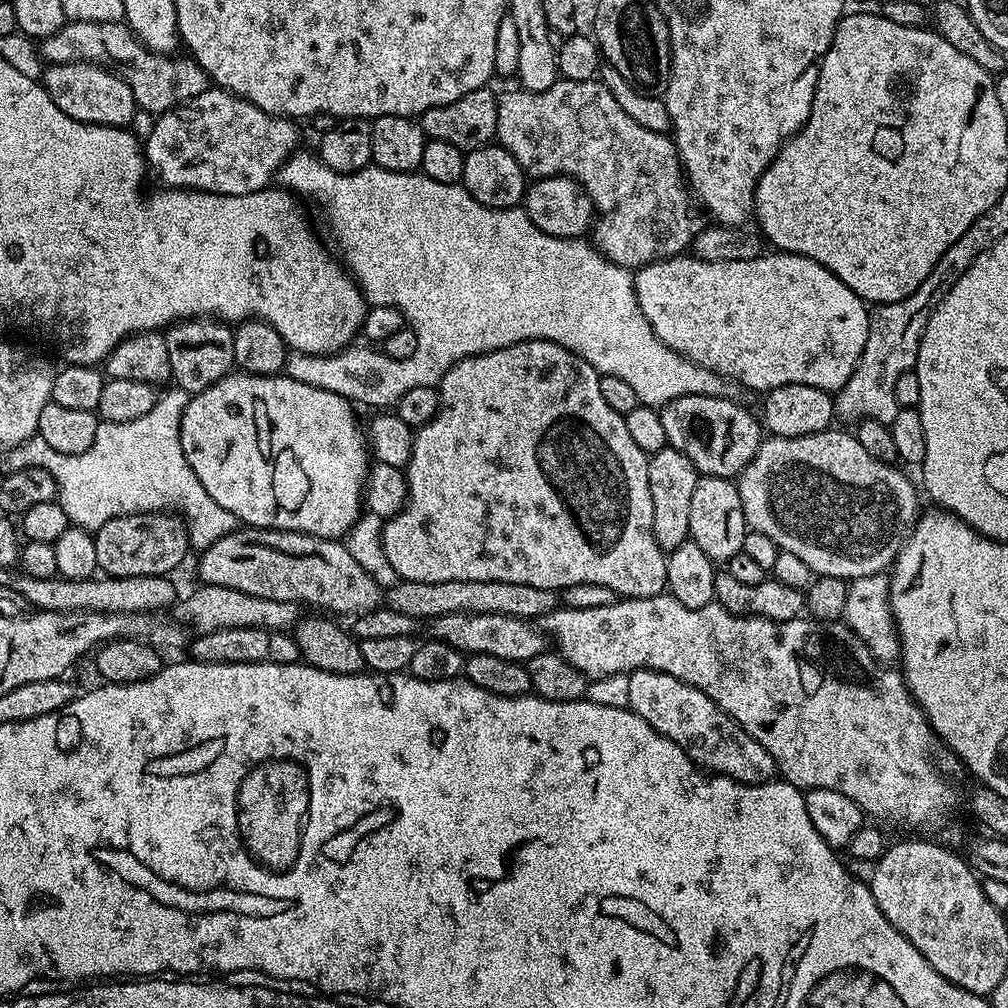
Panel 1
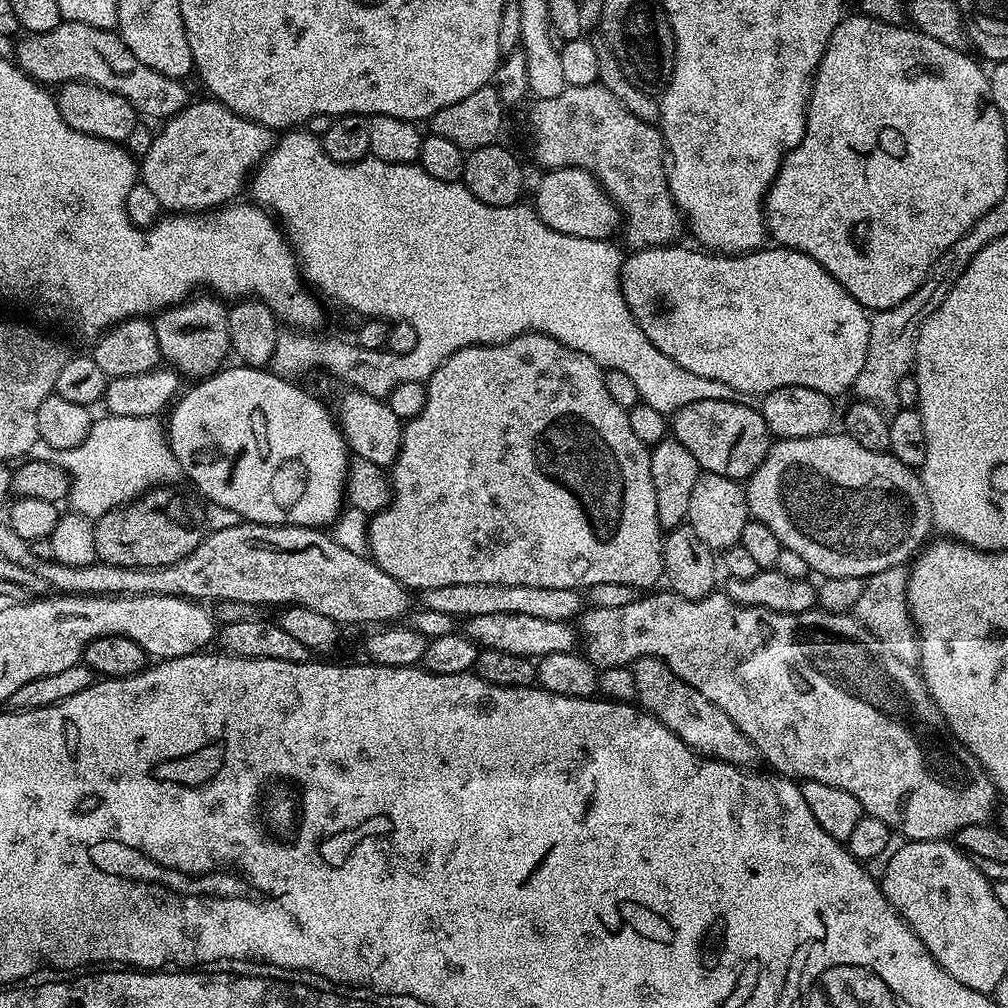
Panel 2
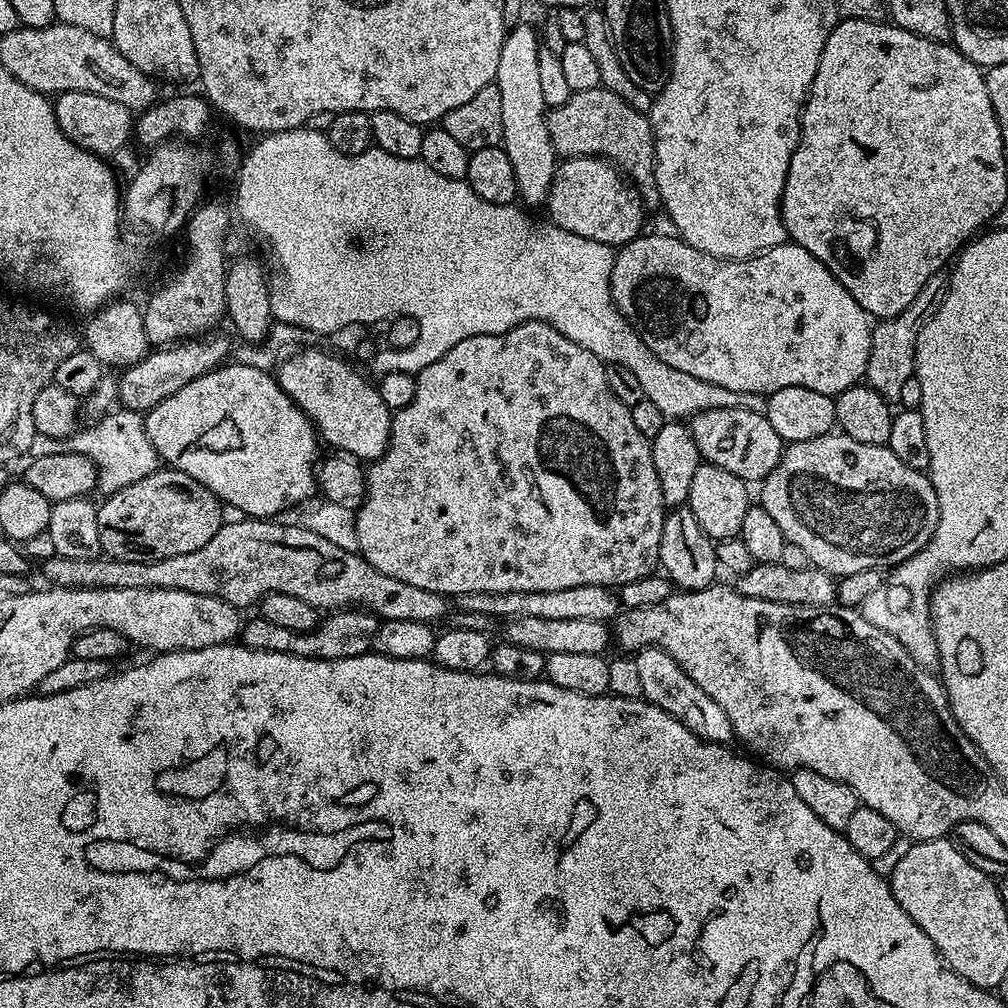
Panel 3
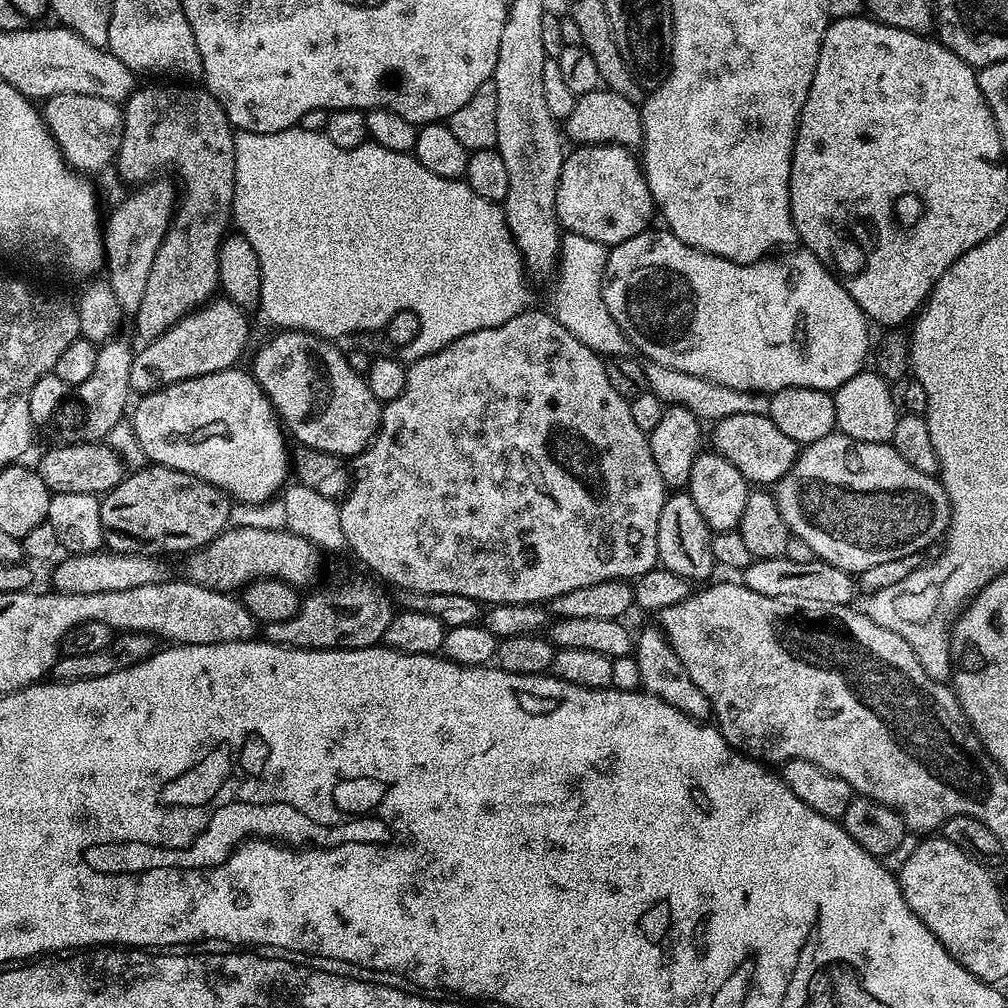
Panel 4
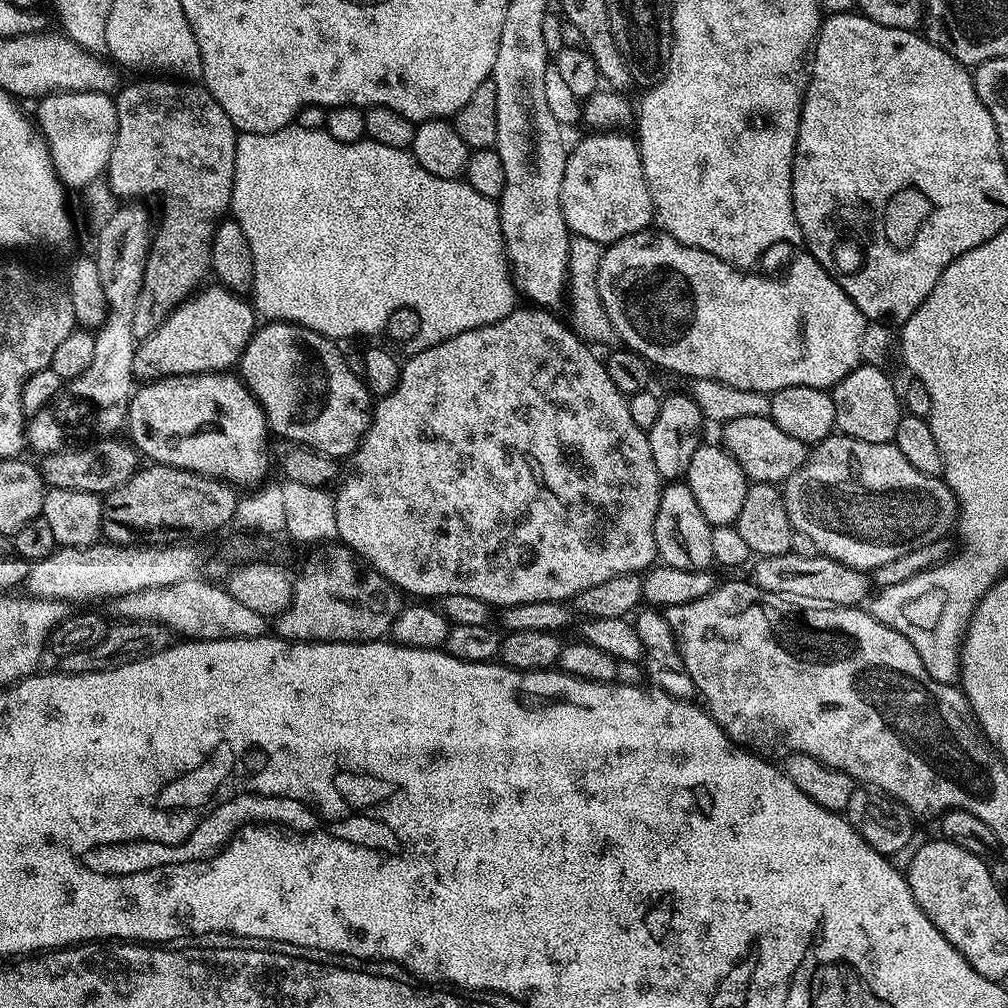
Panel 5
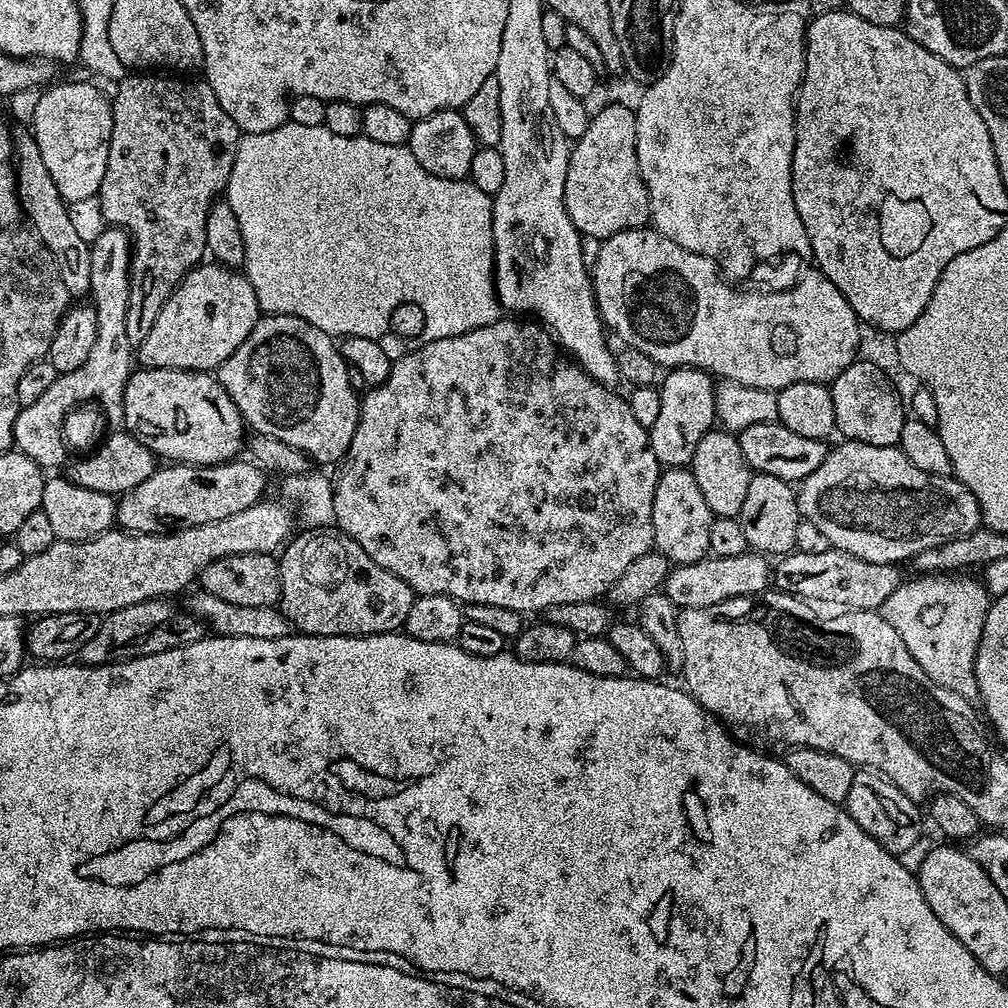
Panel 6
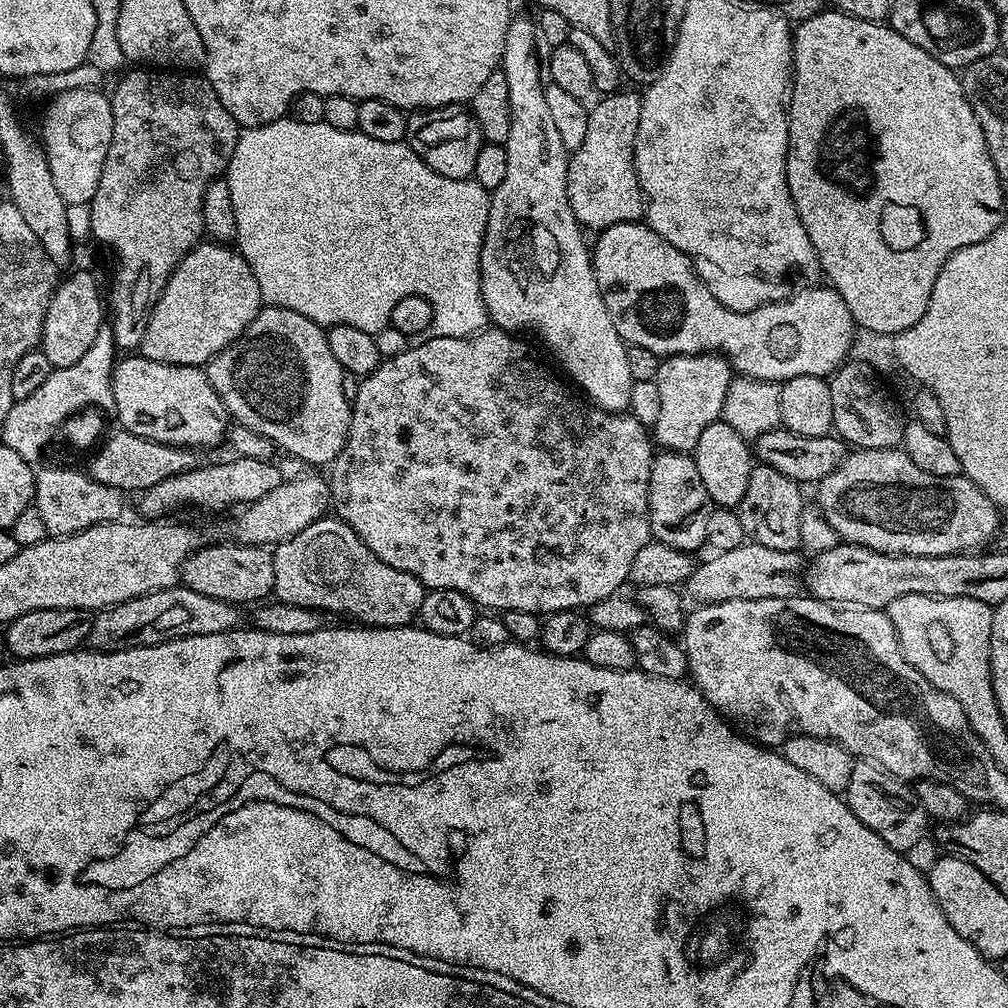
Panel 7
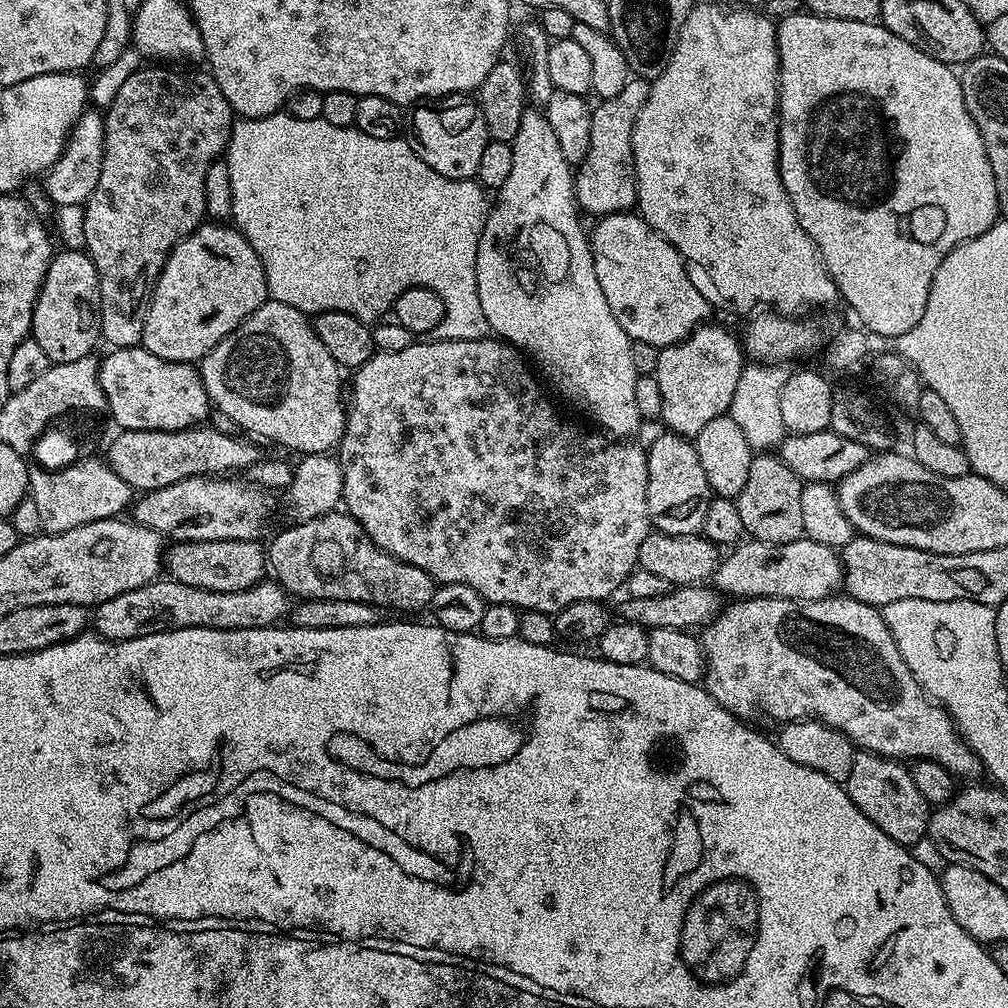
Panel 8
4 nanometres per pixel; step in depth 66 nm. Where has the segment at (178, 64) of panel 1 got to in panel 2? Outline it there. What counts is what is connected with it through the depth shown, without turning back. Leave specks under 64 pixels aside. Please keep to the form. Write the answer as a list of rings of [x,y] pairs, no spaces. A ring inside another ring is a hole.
[[[66,20],[54,26],[54,30],[34,32],[23,38],[25,40],[15,41],[14,63],[38,84],[59,86],[69,80],[85,80],[87,84],[96,84],[114,94],[122,94],[137,114],[149,116],[155,122],[175,116],[189,103],[188,88],[184,85],[187,83],[138,62],[126,42],[122,42],[119,31]]]

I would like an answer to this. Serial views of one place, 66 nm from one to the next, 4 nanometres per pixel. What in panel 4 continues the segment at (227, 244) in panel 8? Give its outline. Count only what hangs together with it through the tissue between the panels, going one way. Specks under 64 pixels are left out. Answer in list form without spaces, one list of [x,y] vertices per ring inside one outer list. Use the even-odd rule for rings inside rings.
[[[213,298],[196,311],[183,316],[166,334],[143,345],[133,355],[130,386],[133,393],[147,394],[190,378],[221,372],[233,367],[248,344],[248,316],[233,300]]]

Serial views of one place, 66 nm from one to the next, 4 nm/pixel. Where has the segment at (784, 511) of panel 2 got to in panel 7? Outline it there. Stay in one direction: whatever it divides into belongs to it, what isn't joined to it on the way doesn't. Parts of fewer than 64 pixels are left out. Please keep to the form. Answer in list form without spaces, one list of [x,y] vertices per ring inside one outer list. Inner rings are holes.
[[[858,448],[849,451],[844,461],[815,485],[815,507],[834,526],[841,541],[861,544],[891,556],[959,556],[980,550],[996,535],[1002,513],[987,494],[961,474],[939,480],[934,474],[914,466],[900,448]]]

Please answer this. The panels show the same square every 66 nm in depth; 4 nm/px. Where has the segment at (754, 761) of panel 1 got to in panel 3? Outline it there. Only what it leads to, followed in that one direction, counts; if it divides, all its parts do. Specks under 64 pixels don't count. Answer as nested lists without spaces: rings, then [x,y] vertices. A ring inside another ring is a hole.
[[[642,648],[635,653],[634,659],[638,666],[638,678],[642,681],[643,699],[666,710],[666,714],[678,718],[678,722],[682,722],[682,726],[686,726],[686,730],[690,730],[695,736],[706,742],[723,746],[733,743],[730,718],[726,718],[722,706],[718,706],[718,702],[714,702],[714,698],[710,698],[710,694],[706,694],[706,690],[702,690],[702,686],[694,683],[681,670],[678,662],[674,662],[674,658],[670,658],[670,654],[666,654],[666,650]]]

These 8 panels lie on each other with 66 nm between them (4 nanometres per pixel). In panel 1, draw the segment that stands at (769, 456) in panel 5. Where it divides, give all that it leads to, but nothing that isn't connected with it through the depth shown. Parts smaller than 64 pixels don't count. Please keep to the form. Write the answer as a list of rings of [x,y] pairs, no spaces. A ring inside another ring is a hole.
[[[683,396],[674,398],[659,409],[662,427],[666,430],[668,447],[686,454],[690,462],[694,462],[700,476],[739,477],[740,472],[758,454],[762,443],[762,424],[752,412],[747,412],[744,404],[736,404],[733,400],[725,400],[723,396]]]

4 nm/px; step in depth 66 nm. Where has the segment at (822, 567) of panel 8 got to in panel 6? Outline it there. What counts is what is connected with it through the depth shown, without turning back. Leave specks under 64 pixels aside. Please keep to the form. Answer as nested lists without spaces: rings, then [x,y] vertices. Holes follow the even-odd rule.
[[[749,550],[737,557],[718,558],[711,555],[698,562],[675,565],[669,569],[662,591],[674,602],[677,609],[683,610],[717,605],[726,598],[753,596],[765,591],[769,584],[769,561],[761,553]]]

